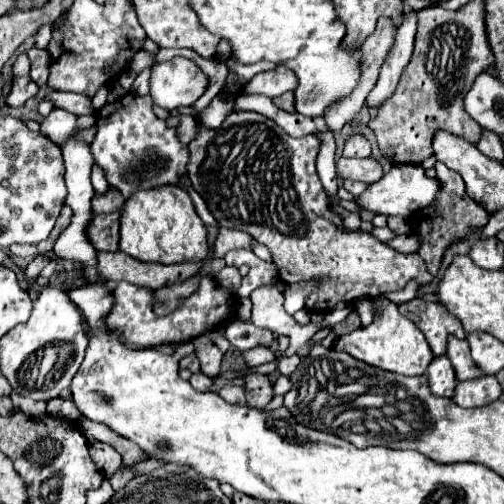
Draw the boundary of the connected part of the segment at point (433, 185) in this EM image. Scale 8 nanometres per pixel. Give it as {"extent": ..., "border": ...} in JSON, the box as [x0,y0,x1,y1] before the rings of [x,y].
{"extent":[357,166,441,216],"border":[[[393,166],[379,182],[371,184],[361,196],[357,196],[357,202],[375,214],[385,214],[385,216],[411,216],[413,212],[429,206],[441,190],[441,182],[437,178],[429,178],[421,166]]]}

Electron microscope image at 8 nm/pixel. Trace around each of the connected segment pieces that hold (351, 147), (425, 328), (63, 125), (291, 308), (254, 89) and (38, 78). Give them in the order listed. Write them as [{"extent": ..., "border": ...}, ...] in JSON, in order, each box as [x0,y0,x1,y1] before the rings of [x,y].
[{"extent":[343,134,371,158],"border":[[[351,134],[345,140],[343,156],[355,156],[355,158],[367,158],[371,156],[371,144],[363,134]]]},{"extent":[397,298,465,354],"border":[[[413,298],[409,302],[397,304],[399,312],[415,322],[415,326],[425,334],[427,344],[433,354],[445,354],[447,336],[455,334],[457,338],[465,338],[463,326],[459,320],[455,320],[443,306],[435,302],[423,302],[419,298]]]},{"extent":[41,108,75,146],"border":[[[53,108],[53,112],[41,122],[41,132],[61,146],[75,132],[75,114]]]},{"extent":[285,294,307,314],"border":[[[285,294],[285,310],[289,314],[295,314],[305,306],[305,300],[307,300],[307,294]]]},{"extent":[244,66,297,98],"border":[[[277,66],[273,72],[263,72],[251,78],[251,82],[245,85],[244,94],[263,94],[263,96],[275,98],[295,88],[297,88],[295,74],[283,66]]]},{"extent":[27,46,51,86],"border":[[[33,46],[29,52],[27,52],[29,60],[31,60],[31,80],[37,82],[39,86],[43,86],[49,78],[49,66],[51,66],[51,54],[43,48],[37,48]]]}]

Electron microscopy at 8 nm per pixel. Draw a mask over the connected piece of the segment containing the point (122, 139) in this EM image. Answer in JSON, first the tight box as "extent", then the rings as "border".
{"extent":[91,94,187,198],"border":[[[127,94],[117,104],[105,104],[97,116],[97,134],[91,144],[95,162],[105,170],[111,186],[129,198],[135,190],[149,190],[163,184],[177,184],[177,176],[185,174],[187,146],[179,142],[175,130],[167,128],[153,110],[151,96]]]}

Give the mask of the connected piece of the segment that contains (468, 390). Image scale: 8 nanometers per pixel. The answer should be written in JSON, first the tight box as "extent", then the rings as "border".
{"extent":[453,376,501,408],"border":[[[481,376],[475,380],[457,382],[453,400],[463,408],[477,408],[501,396],[501,384],[495,376]]]}

